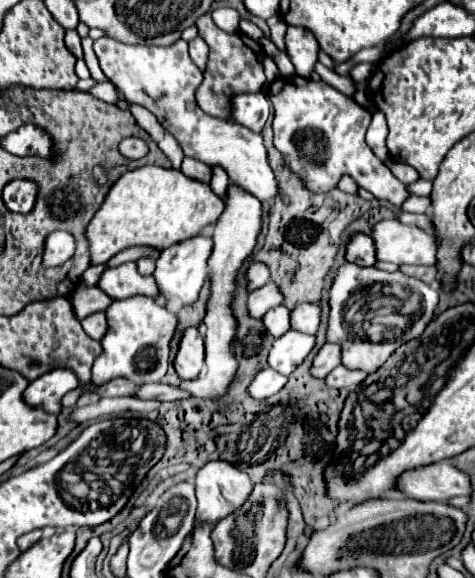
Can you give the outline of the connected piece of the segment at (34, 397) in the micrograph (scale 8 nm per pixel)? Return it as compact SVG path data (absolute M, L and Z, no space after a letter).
M52 369L50 373L38 377L30 383L30 387L24 391L26 403L34 407L42 407L44 411L50 411L54 415L60 413L62 405L60 399L68 393L80 387L80 381L72 369Z

